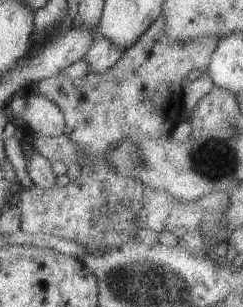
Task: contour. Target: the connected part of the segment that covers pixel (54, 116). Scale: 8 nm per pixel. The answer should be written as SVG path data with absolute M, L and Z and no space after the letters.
M34 90L28 93L25 109L19 117L33 129L35 135L59 137L64 134L66 123L61 108Z

